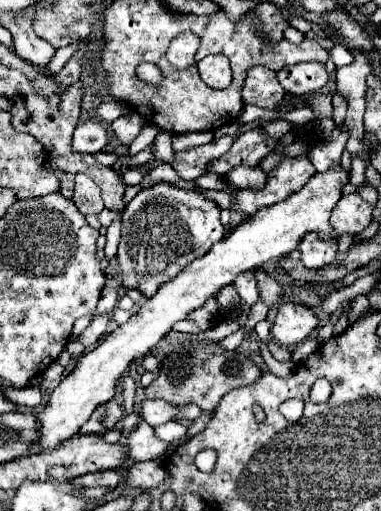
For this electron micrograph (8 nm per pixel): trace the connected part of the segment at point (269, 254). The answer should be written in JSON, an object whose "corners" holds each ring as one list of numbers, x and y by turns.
{"corners":[[341,164,327,172,313,174,299,192,293,192,283,202,261,208,255,212,255,216,249,216,243,224,233,228,223,240,213,244,205,256,193,260,189,268,183,268,173,280,161,284,155,296,145,300,145,304,129,318,127,324,117,326,95,350,85,352,75,362,73,370,59,382,49,404,37,412,37,418,41,420,41,442,33,446,33,454,53,450,57,444,61,444,61,440,77,434,77,428,89,420,93,408,115,396,117,382,125,368,133,360,147,356,151,348,173,328,173,324,185,318,185,314,201,308,201,304,205,304,209,298,215,298,221,286,233,284,241,272,257,270,265,262,277,262,279,258,289,256,289,252,297,248,299,240,307,232,317,232,321,238,331,236,333,226,329,224,329,216,341,198,349,176,351,174]]}

